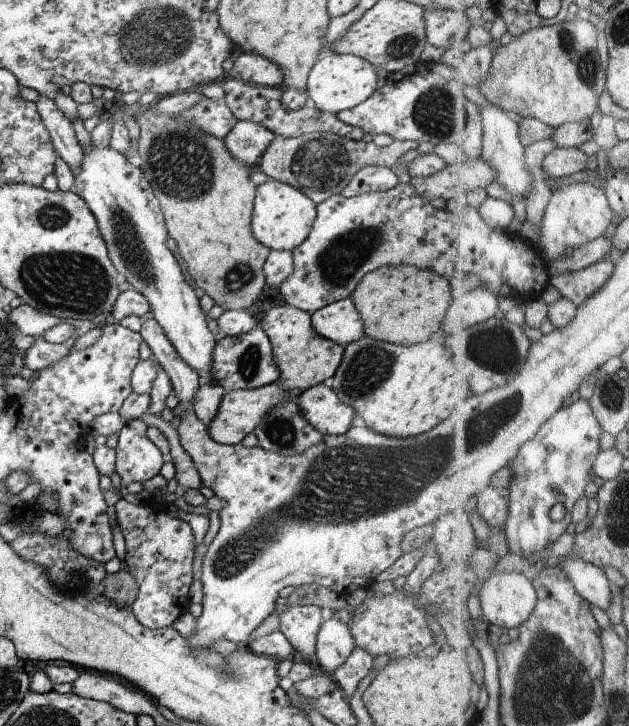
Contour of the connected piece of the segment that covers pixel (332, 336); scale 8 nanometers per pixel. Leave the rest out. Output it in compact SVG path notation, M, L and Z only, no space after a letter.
M351 297L340 299L311 313L311 323L320 336L343 347L365 336L362 318Z

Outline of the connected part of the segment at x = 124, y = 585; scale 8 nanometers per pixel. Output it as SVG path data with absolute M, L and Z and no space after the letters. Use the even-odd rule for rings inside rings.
M122 567L118 572L107 573L102 582L105 588L103 594L112 604L118 608L131 608L139 590L128 569Z

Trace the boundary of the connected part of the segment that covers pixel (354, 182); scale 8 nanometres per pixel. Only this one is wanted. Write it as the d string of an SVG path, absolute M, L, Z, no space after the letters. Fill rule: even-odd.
M365 166L358 170L341 194L350 198L368 192L384 192L398 183L398 177L388 167Z

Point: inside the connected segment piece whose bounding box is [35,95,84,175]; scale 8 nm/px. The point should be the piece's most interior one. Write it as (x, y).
(63, 138)

